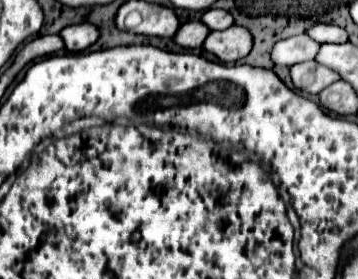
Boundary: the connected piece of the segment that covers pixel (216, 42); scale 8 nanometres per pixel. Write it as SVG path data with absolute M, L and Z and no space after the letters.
M231 26L221 32L211 32L203 48L215 54L221 62L235 62L251 52L251 32L243 26Z

